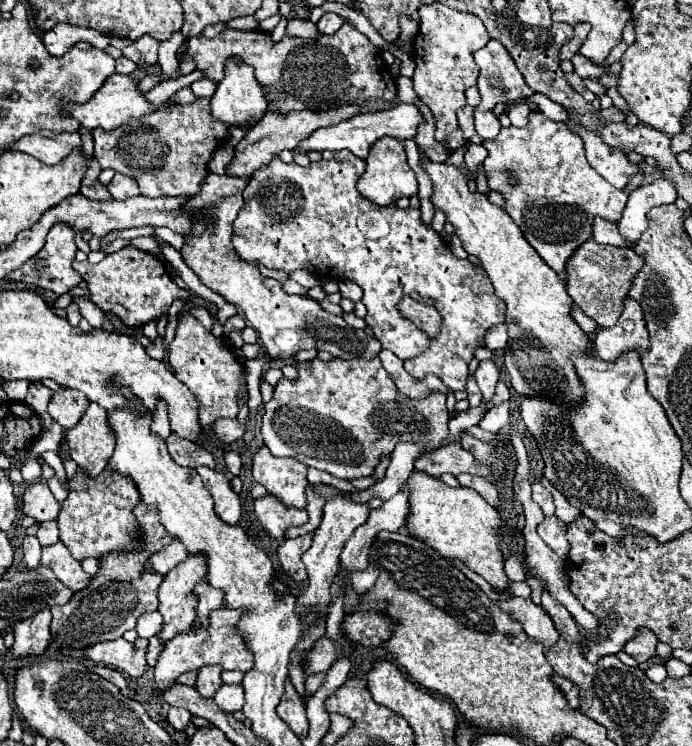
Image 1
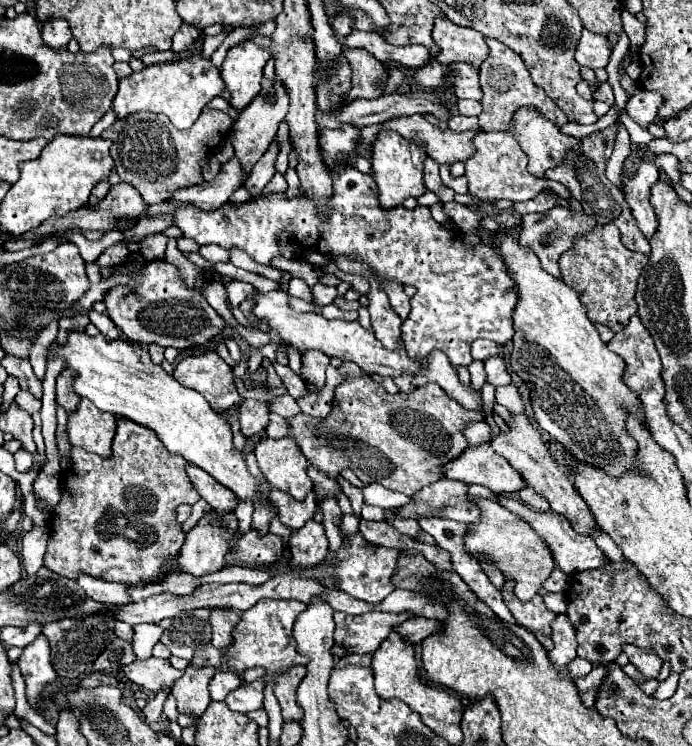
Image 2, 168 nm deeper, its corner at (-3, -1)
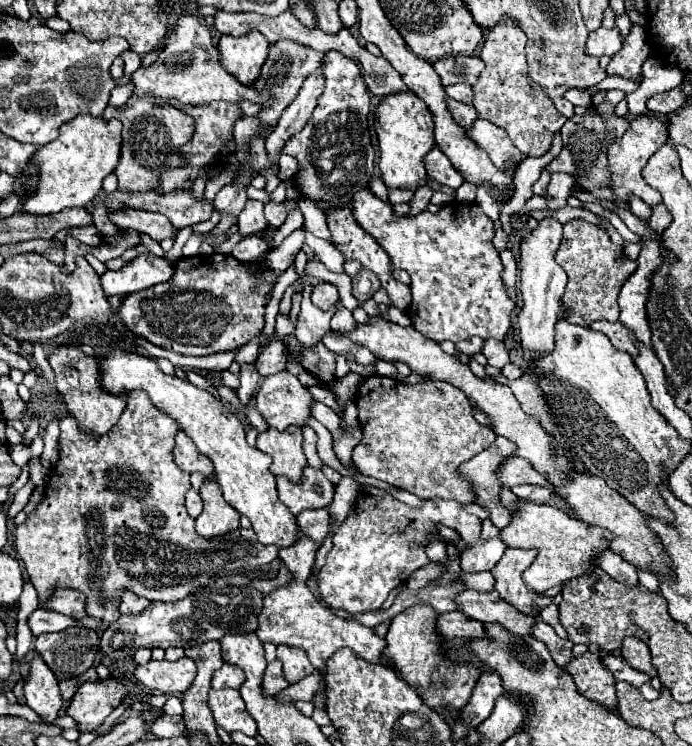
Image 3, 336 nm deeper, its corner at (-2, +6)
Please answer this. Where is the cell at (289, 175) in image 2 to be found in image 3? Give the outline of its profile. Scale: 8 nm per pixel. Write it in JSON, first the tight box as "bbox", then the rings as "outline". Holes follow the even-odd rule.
{"bbox":[298,197,330,239],"outline":[[[299,197],[298,207],[304,213],[304,227],[306,227],[306,231],[310,231],[312,235],[316,235],[320,239],[330,239],[330,233],[328,233],[328,227],[326,227],[326,217],[316,207],[316,203],[310,201],[308,197]]]}

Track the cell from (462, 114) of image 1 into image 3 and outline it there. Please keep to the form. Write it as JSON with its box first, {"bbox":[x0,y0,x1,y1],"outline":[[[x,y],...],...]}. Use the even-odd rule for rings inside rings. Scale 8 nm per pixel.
{"bbox":[446,83,474,103],"outline":[[[458,83],[458,85],[446,87],[446,95],[456,101],[462,101],[462,103],[472,103],[472,99],[474,99],[472,87],[468,83]]]}

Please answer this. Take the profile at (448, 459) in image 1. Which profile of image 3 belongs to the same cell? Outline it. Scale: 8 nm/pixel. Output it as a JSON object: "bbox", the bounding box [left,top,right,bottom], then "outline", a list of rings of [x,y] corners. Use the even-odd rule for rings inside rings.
{"bbox":[496,457,548,487],"outline":[[[510,457],[498,471],[496,471],[500,483],[504,487],[514,487],[514,485],[548,485],[546,479],[534,471],[534,467],[530,463],[526,463],[526,459],[520,457]]]}

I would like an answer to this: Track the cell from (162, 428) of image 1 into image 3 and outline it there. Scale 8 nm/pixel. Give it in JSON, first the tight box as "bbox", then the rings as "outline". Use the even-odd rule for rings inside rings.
{"bbox":[16,391,278,633],"outline":[[[136,391],[136,393],[128,395],[128,403],[126,403],[126,409],[122,411],[120,421],[106,435],[102,435],[100,439],[94,439],[92,435],[84,435],[78,429],[76,421],[72,417],[60,419],[60,459],[54,465],[54,469],[50,471],[50,475],[48,475],[48,483],[46,483],[46,489],[44,489],[44,501],[38,505],[38,509],[32,515],[28,515],[26,523],[18,525],[18,529],[16,529],[16,539],[18,539],[16,541],[16,551],[20,553],[20,557],[22,557],[24,565],[26,565],[26,571],[30,575],[30,581],[34,583],[34,587],[38,591],[38,599],[46,599],[54,585],[74,587],[74,589],[82,591],[86,595],[86,611],[88,611],[88,615],[98,617],[98,619],[104,621],[104,627],[98,629],[98,633],[102,633],[112,621],[116,621],[120,617],[120,615],[116,615],[116,605],[120,603],[120,595],[126,589],[134,591],[136,595],[146,597],[148,601],[172,601],[174,603],[174,601],[186,599],[186,595],[190,595],[198,587],[206,585],[214,575],[222,575],[222,573],[228,573],[228,571],[264,567],[264,565],[270,565],[276,559],[278,547],[262,545],[256,539],[252,529],[236,529],[232,533],[226,533],[226,535],[220,535],[220,537],[214,537],[214,539],[198,537],[198,533],[194,531],[194,519],[186,513],[186,507],[184,507],[184,493],[190,489],[190,473],[184,473],[174,463],[174,453],[172,451],[174,451],[176,433],[178,433],[178,425],[174,423],[174,419],[170,419],[168,415],[162,415],[142,391]]]}

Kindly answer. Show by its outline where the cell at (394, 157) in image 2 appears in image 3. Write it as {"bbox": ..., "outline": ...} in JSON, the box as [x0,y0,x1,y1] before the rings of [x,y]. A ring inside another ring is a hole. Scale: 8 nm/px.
{"bbox":[376,93,436,191],"outline":[[[394,93],[386,97],[376,109],[376,135],[380,147],[380,173],[388,189],[410,189],[416,191],[426,183],[424,157],[436,145],[434,143],[434,125],[432,113],[422,99],[414,93]]]}

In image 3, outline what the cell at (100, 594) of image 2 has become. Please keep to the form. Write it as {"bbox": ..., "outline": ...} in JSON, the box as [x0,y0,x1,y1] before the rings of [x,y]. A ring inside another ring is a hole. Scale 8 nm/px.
{"bbox":[120,591,148,613],"outline":[[[124,591],[122,593],[122,605],[120,605],[120,613],[140,613],[144,607],[148,605],[148,599],[142,599],[138,595],[134,595],[132,591]]]}

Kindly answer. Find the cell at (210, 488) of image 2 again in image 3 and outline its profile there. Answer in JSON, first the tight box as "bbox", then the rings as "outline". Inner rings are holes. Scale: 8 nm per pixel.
{"bbox":[174,431,214,479],"outline":[[[178,431],[178,435],[176,435],[174,459],[176,459],[176,465],[182,471],[200,473],[200,475],[204,475],[204,479],[212,479],[214,477],[214,467],[212,467],[210,459],[206,459],[204,455],[198,453],[196,445],[186,437],[184,431]]]}

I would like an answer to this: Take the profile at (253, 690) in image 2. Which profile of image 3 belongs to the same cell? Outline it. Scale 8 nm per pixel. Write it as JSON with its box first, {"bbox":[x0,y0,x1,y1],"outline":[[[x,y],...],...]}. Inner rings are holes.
{"bbox":[262,659,288,697],"outline":[[[276,659],[266,667],[266,673],[262,675],[262,691],[266,697],[272,697],[284,687],[288,687],[288,683],[282,677],[282,663]]]}

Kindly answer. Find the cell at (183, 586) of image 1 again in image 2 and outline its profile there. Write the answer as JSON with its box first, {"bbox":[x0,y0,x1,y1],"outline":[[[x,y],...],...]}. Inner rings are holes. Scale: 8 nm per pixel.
{"bbox":[177,510,237,578],"outline":[[[213,510],[205,512],[205,516],[197,522],[197,526],[193,526],[187,532],[187,542],[183,544],[181,554],[177,558],[181,570],[189,572],[197,578],[203,574],[211,574],[211,572],[221,570],[225,566],[225,556],[231,552],[235,532],[237,532],[237,518],[233,512],[229,512],[225,516],[217,516],[217,514],[213,514]]]}

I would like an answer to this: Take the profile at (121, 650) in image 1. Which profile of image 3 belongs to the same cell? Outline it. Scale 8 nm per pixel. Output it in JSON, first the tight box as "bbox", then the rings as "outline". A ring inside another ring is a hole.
{"bbox":[134,657,196,695],"outline":[[[188,657],[174,663],[166,659],[162,661],[150,659],[146,665],[136,665],[134,677],[148,689],[158,689],[166,695],[174,695],[190,687],[190,683],[196,677],[196,665]]]}

